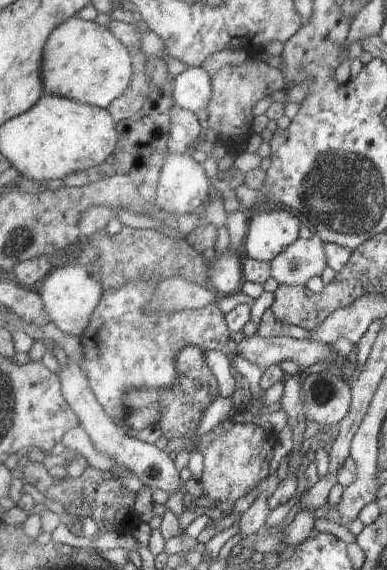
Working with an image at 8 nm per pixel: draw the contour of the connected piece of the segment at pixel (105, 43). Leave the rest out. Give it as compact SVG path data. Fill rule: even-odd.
M74 16L49 36L42 53L44 94L65 97L96 107L108 107L128 89L134 76L133 59L121 40L94 20Z

